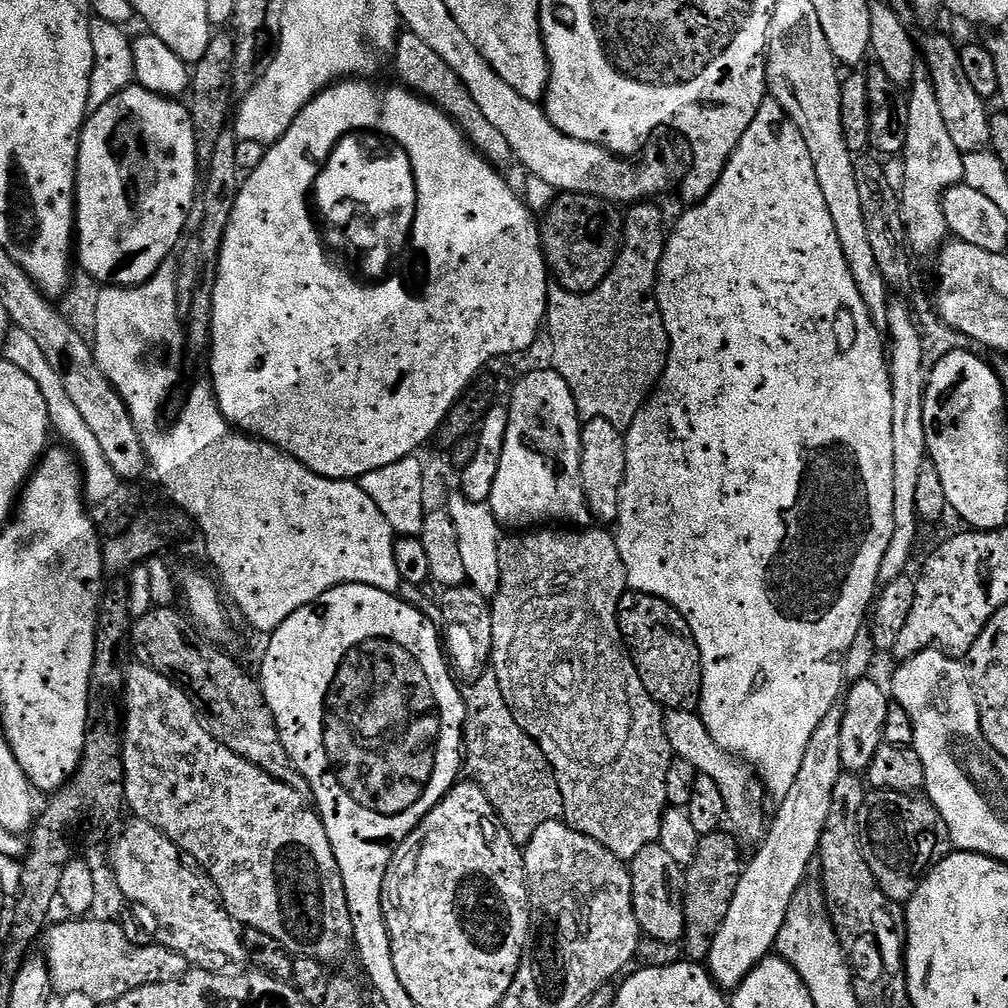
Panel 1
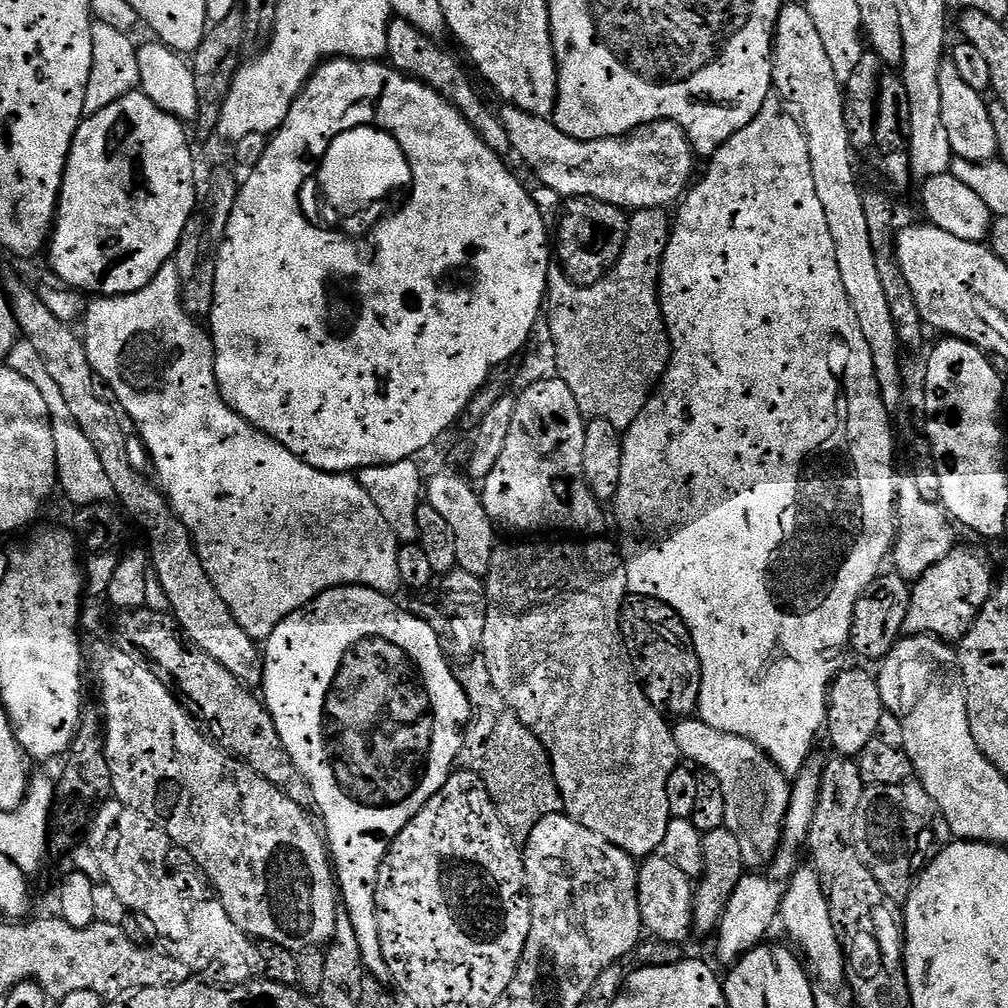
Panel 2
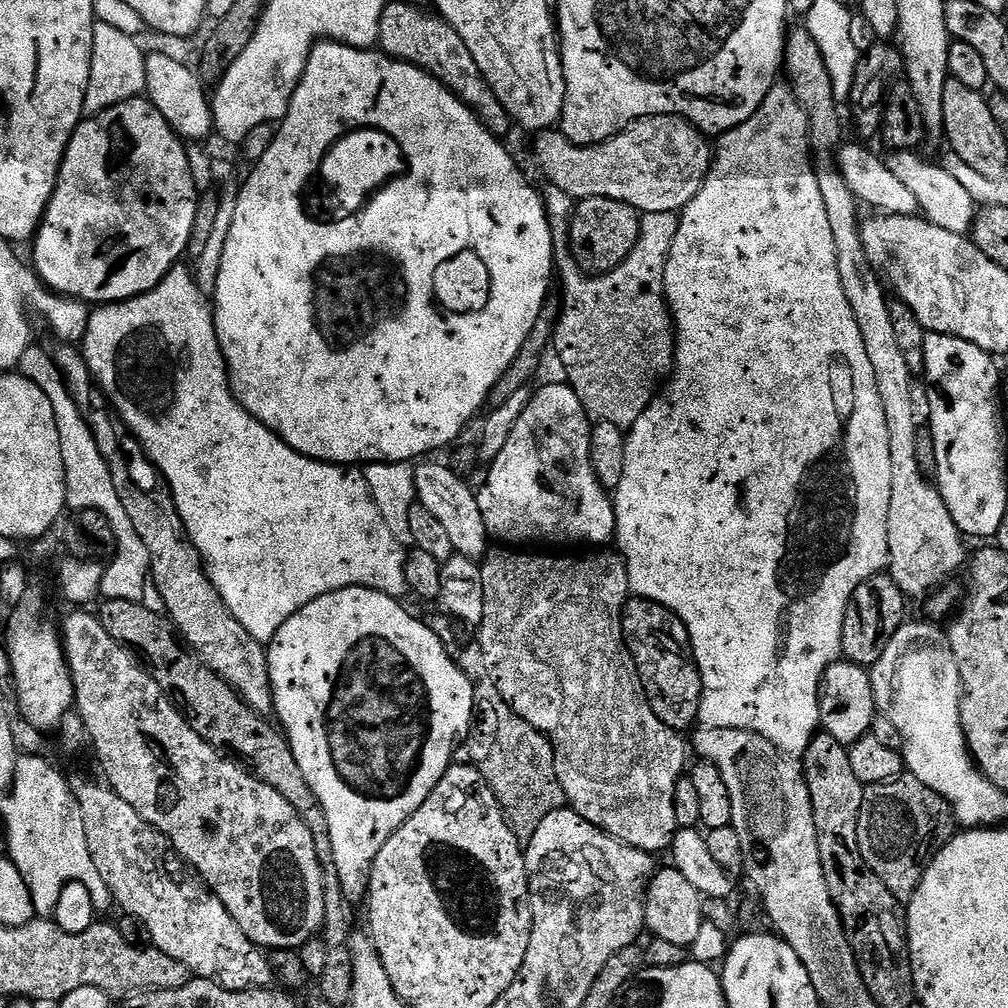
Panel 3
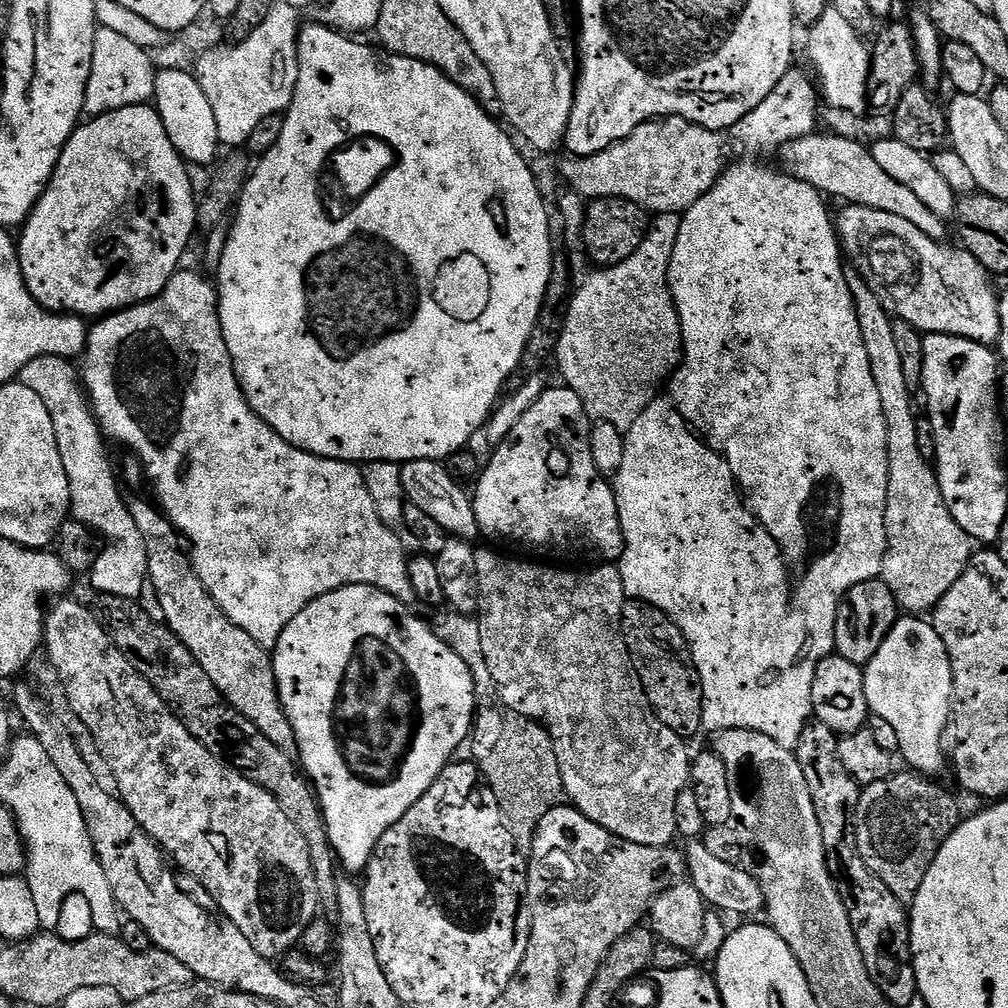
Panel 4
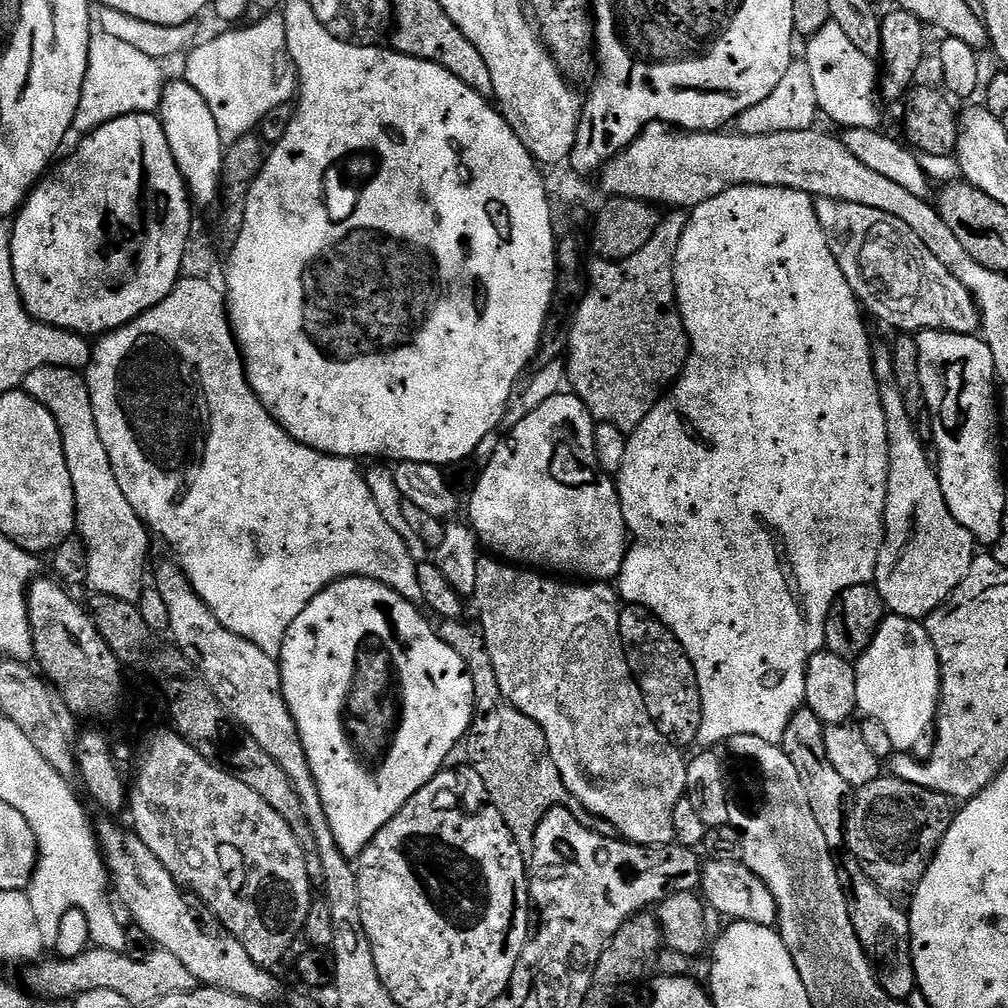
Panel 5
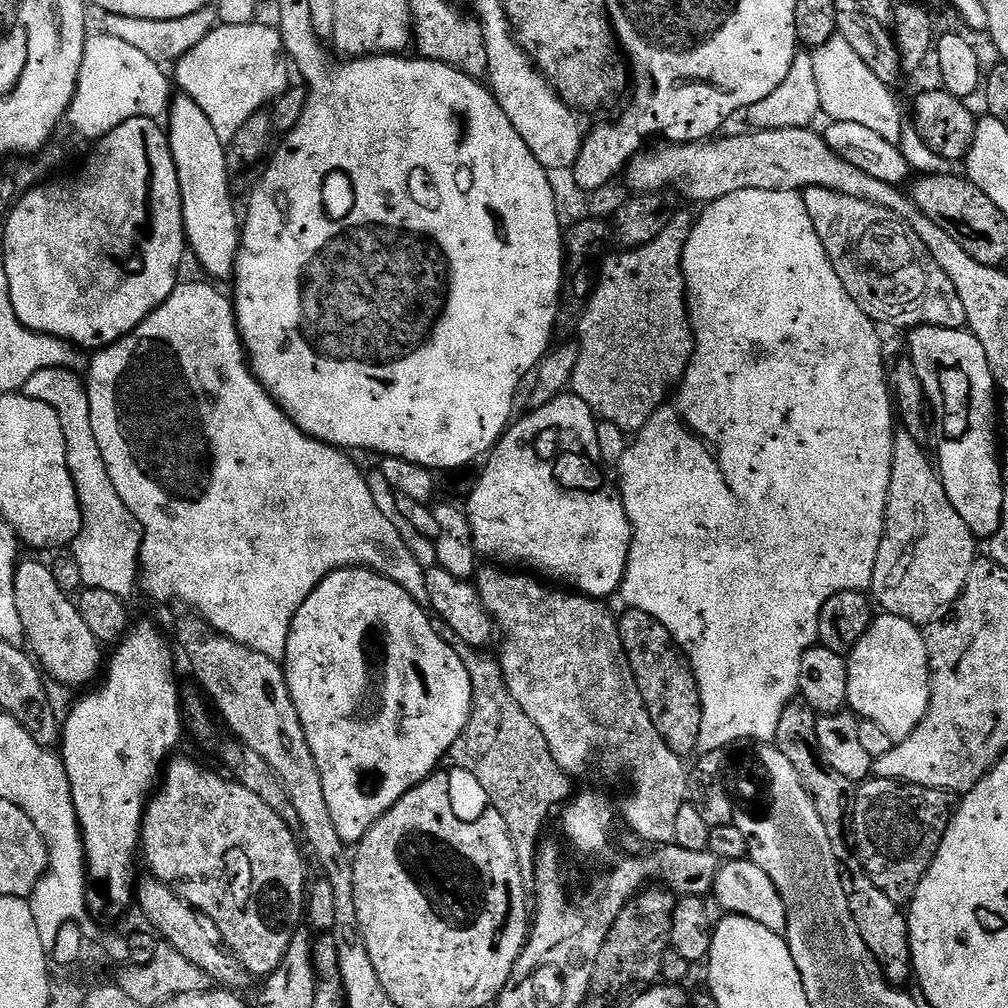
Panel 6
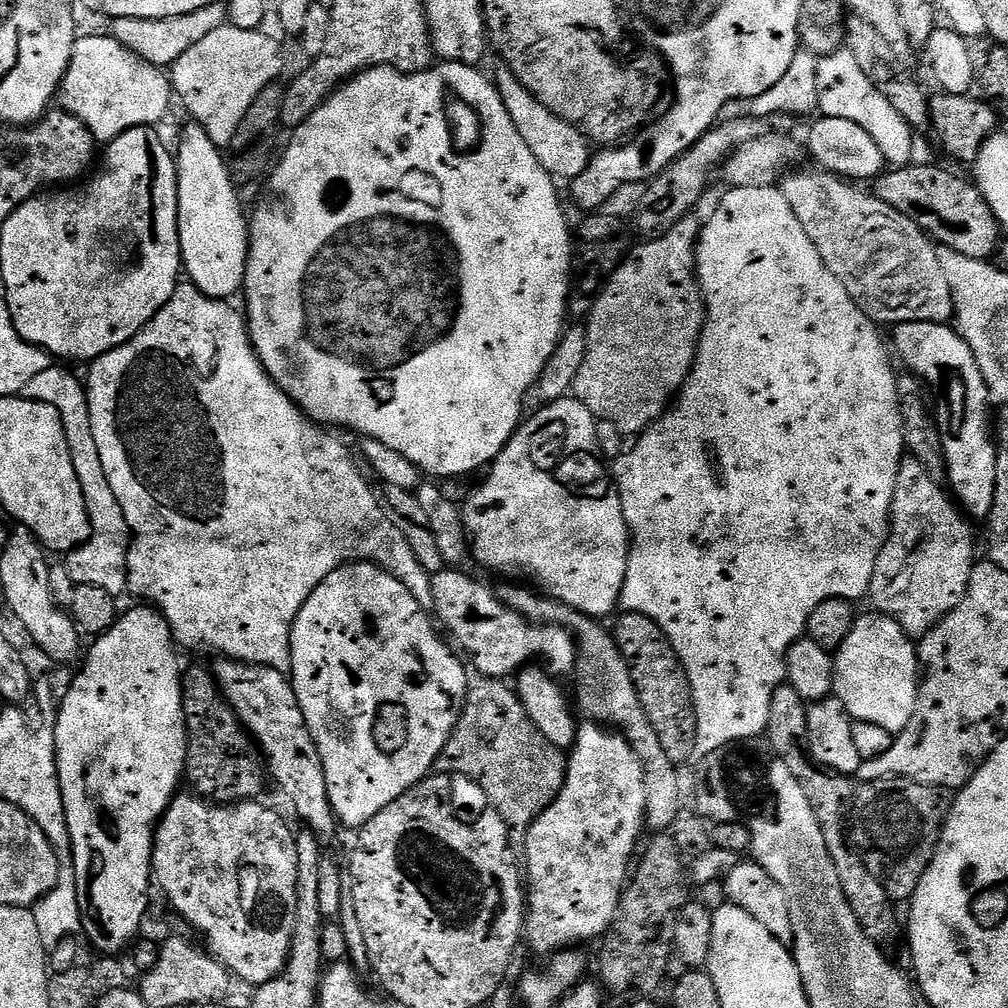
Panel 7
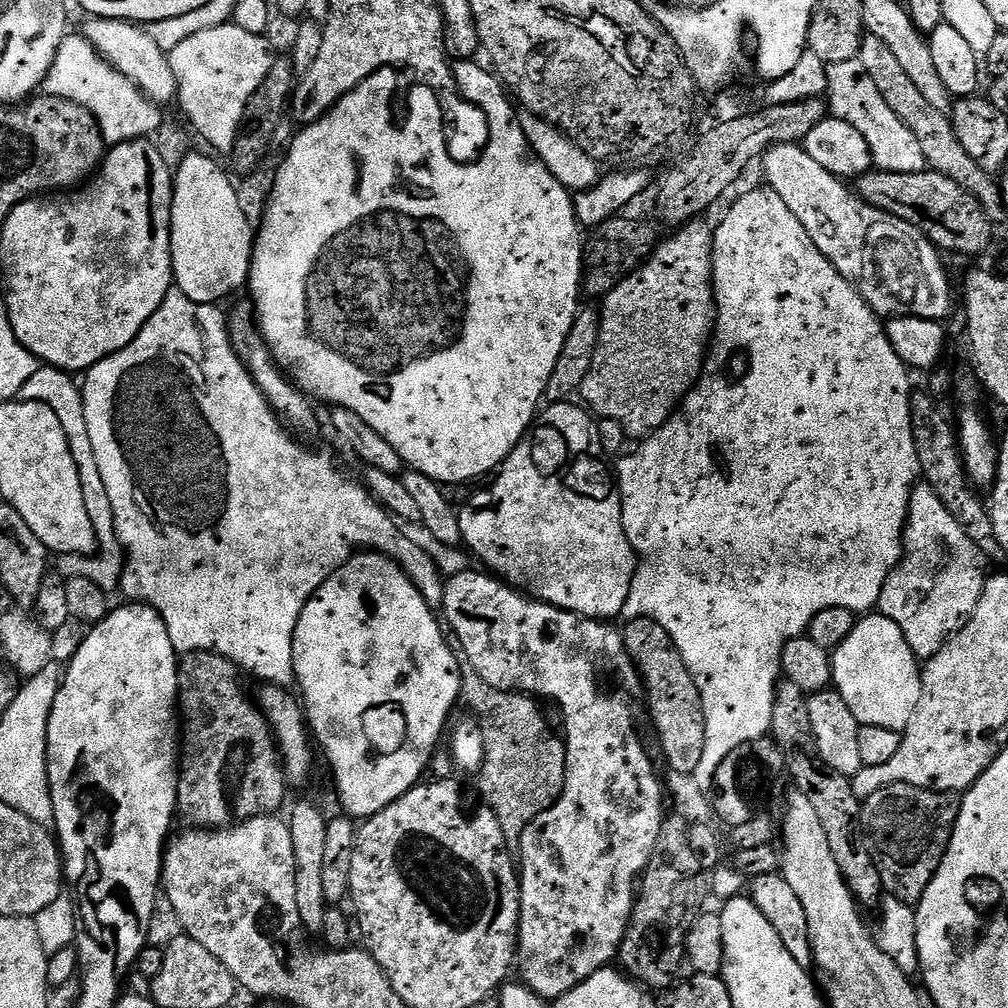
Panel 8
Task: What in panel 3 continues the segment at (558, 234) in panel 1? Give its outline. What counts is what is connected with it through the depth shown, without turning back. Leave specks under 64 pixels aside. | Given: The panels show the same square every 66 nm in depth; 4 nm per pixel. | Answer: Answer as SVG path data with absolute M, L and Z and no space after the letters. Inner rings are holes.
M586 198L575 205L566 235L576 265L586 274L613 272L640 240L640 218L634 206L614 198Z

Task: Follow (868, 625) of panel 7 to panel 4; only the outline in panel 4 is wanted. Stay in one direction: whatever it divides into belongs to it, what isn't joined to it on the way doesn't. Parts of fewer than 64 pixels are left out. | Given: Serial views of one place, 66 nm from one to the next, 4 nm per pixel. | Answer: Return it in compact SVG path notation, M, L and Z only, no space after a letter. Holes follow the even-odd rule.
M900 618L886 634L886 642L878 646L878 654L864 668L864 689L868 711L872 716L890 722L890 727L898 734L899 755L909 769L920 774L940 772L946 768L946 744L944 748L944 727L950 724L950 713L954 703L952 694L952 663L946 654L942 638L934 626L924 618Z

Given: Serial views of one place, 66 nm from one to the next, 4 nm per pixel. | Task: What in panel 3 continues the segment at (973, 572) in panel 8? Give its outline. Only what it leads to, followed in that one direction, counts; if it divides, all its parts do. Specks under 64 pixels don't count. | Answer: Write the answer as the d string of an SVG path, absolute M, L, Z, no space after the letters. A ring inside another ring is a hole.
M821 171L818 175L818 186L822 190L822 202L826 202L826 219L830 221L830 231L834 233L838 278L842 278L846 302L850 302L850 310L854 310L854 318L858 322L858 331L862 333L862 343L866 345L870 367L874 369L874 382L878 382L878 398L882 398L882 410L886 414L886 431L890 433L892 477L886 572L894 578L898 590L902 590L904 597L924 598L941 586L947 585L948 576L959 570L960 563L962 568L965 563L966 540L960 527L954 522L939 487L918 466L916 396L912 393L914 377L910 366L906 366L902 350L894 335L894 321L890 319L889 293L862 246L861 205L840 177L839 171Z

